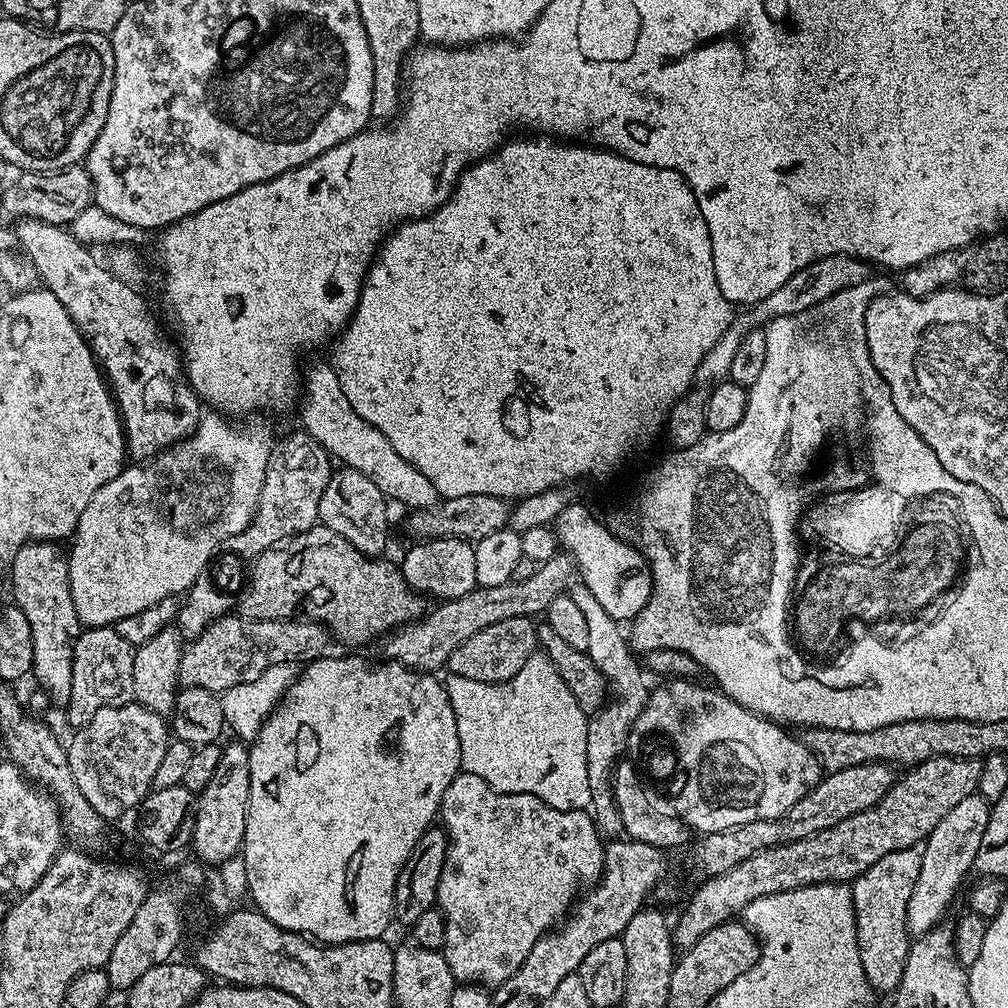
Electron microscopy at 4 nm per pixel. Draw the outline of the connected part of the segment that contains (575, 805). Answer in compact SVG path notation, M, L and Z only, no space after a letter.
M534 654L526 666L514 674L514 678L497 684L483 684L451 674L445 677L442 683L454 710L454 722L458 722L460 767L463 771L476 774L494 790L530 794L563 812L578 812L589 807L591 794L586 774L588 716L582 706L578 706L574 694L570 694L570 686L562 682L548 656Z

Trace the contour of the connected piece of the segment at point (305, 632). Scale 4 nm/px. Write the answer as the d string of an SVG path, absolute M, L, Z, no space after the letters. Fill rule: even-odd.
M239 614L221 616L181 651L178 680L185 688L202 686L221 694L232 686L258 678L270 666L308 662L319 657L328 640L328 629L315 620L250 620Z

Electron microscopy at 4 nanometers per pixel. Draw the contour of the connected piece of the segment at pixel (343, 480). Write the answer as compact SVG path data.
M340 466L333 471L330 482L326 482L326 490L322 490L322 502L318 502L319 523L342 534L358 551L380 554L388 544L388 507L389 501L382 490L366 474Z

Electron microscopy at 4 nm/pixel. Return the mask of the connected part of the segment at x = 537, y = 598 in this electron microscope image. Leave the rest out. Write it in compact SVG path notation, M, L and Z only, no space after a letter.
M557 554L551 556L545 564L537 566L530 578L521 581L507 580L502 586L479 586L470 589L462 598L445 600L437 603L436 609L429 611L411 624L404 624L394 632L383 637L384 652L389 661L404 664L417 672L435 673L435 668L443 669L448 663L450 654L478 630L502 622L502 618L539 617L547 613L554 598L565 595L566 589L574 580L574 561L571 555Z

